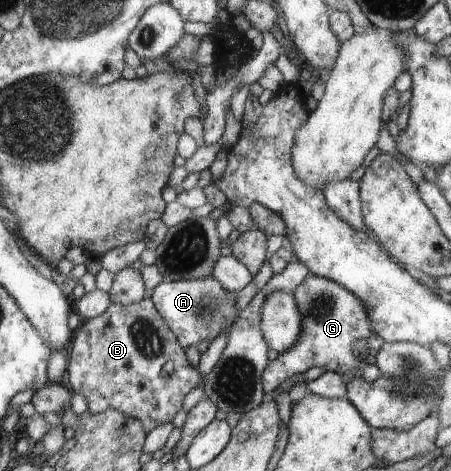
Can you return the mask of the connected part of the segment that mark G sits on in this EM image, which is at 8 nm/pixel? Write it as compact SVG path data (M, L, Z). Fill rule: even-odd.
M310 273L306 280L291 293L296 300L300 314L301 336L290 349L279 353L278 357L267 363L263 371L263 384L267 392L273 392L287 378L304 374L312 366L325 368L343 376L351 372L363 372L365 362L357 360L352 354L352 345L357 340L367 340L370 354L366 362L373 362L384 340L372 329L366 306L343 285Z

